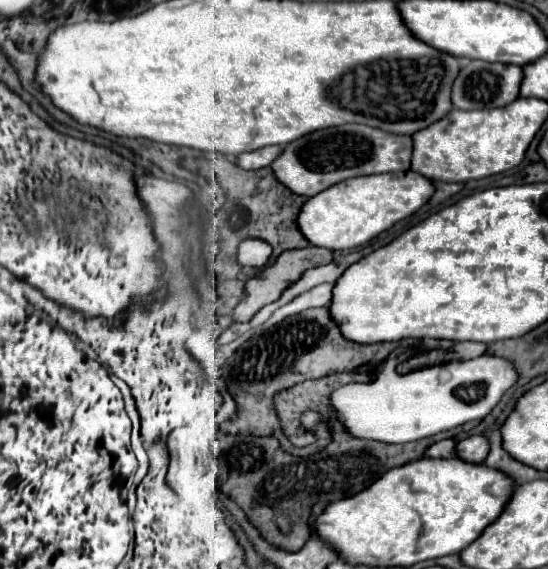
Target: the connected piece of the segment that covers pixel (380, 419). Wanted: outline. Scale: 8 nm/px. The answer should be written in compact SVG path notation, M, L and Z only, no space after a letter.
M478 356L464 362L422 368L398 374L384 368L374 382L346 384L330 394L330 410L354 438L376 440L384 444L406 444L452 430L472 420L482 420L518 380L516 370L504 358Z

